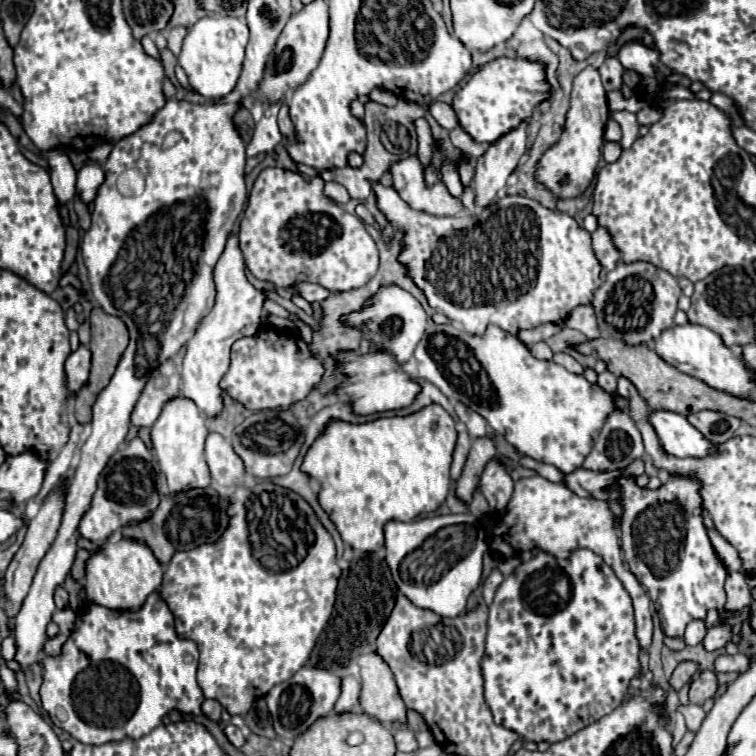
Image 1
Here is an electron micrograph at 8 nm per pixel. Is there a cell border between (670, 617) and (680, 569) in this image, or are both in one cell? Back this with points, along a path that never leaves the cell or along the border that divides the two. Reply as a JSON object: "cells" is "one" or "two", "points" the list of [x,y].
{"cells":"one","points":[[669,613]]}

